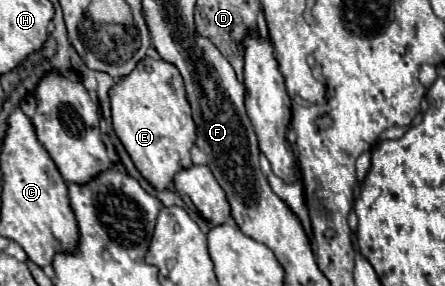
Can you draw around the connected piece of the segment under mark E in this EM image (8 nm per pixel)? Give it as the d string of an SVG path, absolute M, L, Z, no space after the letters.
M144 57L132 73L112 85L108 95L112 103L114 131L132 157L136 169L156 189L166 189L180 169L192 165L190 147L196 141L196 127L180 73L164 59Z

